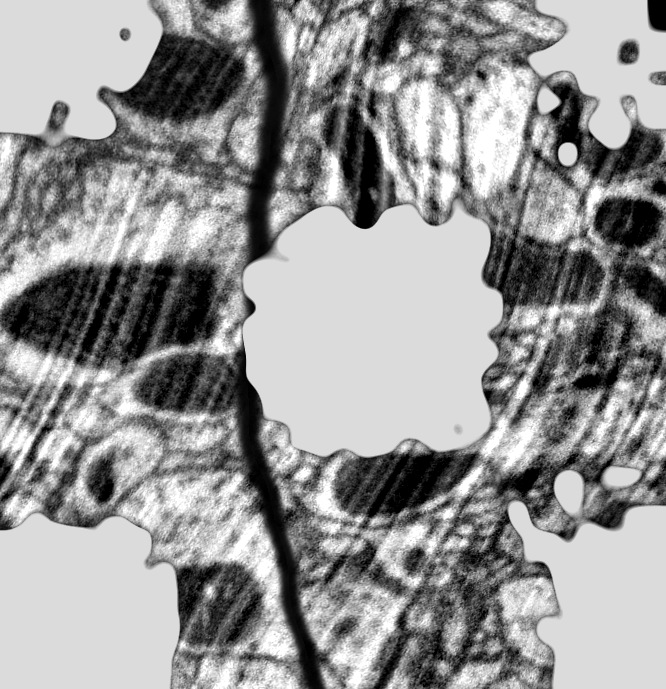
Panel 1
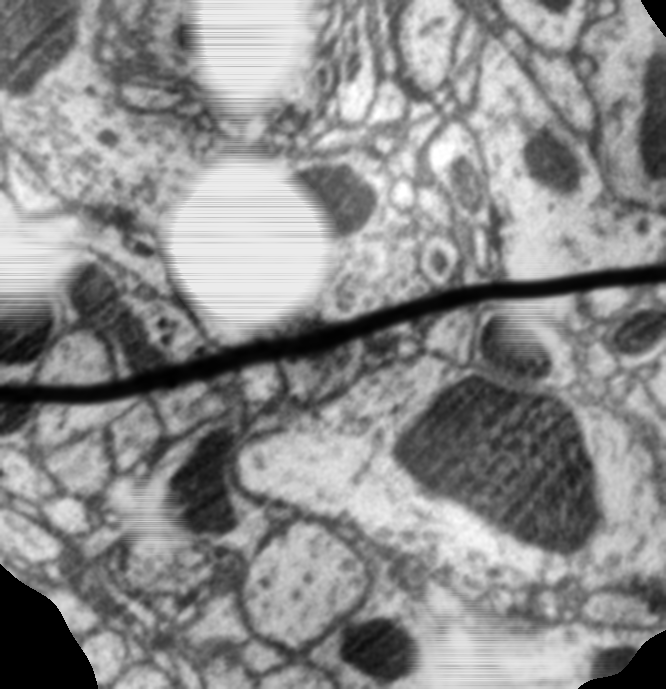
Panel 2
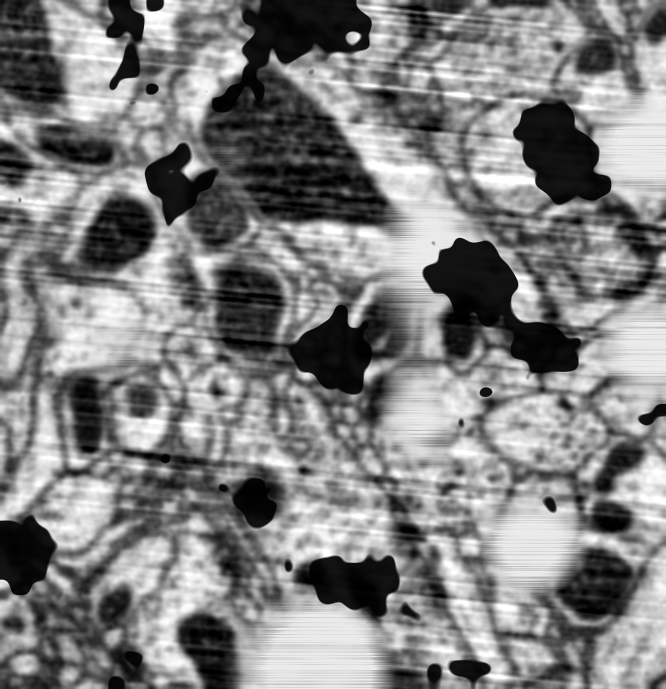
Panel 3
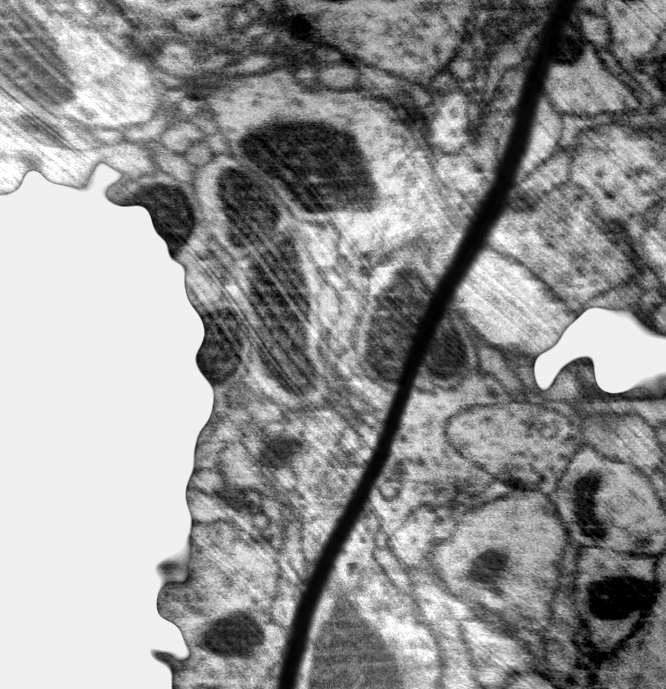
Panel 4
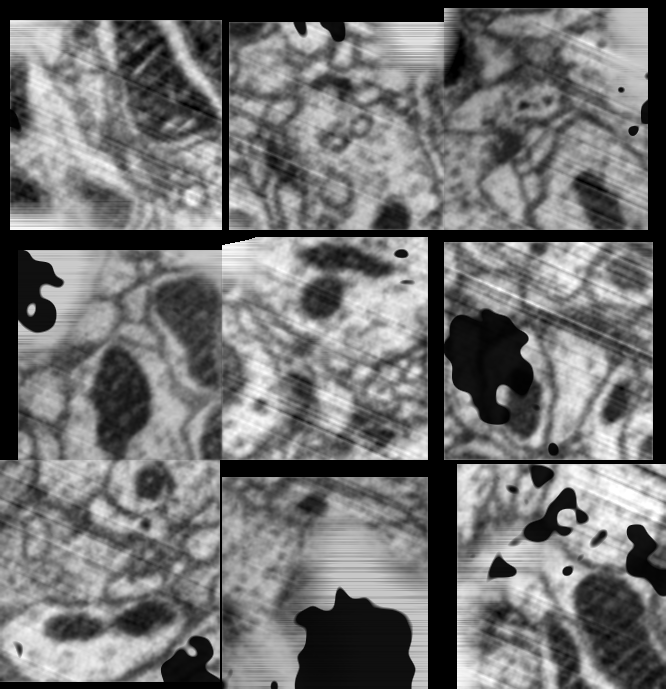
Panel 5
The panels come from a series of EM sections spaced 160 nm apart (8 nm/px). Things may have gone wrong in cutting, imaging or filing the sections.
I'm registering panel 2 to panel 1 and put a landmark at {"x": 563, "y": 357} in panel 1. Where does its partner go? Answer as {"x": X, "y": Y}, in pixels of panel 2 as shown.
{"x": 150, "y": 255}

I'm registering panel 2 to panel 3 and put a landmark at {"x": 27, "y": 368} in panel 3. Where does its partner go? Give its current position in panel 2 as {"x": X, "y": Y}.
{"x": 561, "y": 148}

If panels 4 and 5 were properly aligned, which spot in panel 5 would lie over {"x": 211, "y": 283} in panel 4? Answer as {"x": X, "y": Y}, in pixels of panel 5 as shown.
{"x": 195, "y": 411}

